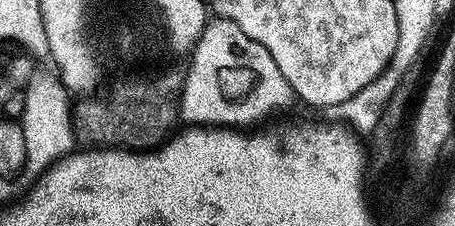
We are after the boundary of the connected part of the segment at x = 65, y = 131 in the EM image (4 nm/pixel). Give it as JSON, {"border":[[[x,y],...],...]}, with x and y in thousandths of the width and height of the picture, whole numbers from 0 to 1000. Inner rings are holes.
{"border":[[[75,310],[70,341],[64,350],[53,389],[55,456],[48,513],[42,522],[42,544],[51,562],[53,597],[53,677],[55,739],[53,770],[64,774],[68,792],[79,792],[92,774],[110,735],[130,699],[143,695],[145,681],[158,673],[167,637],[167,602],[158,566],[158,451],[156,420],[136,367],[132,341],[114,310],[90,314]]]}

